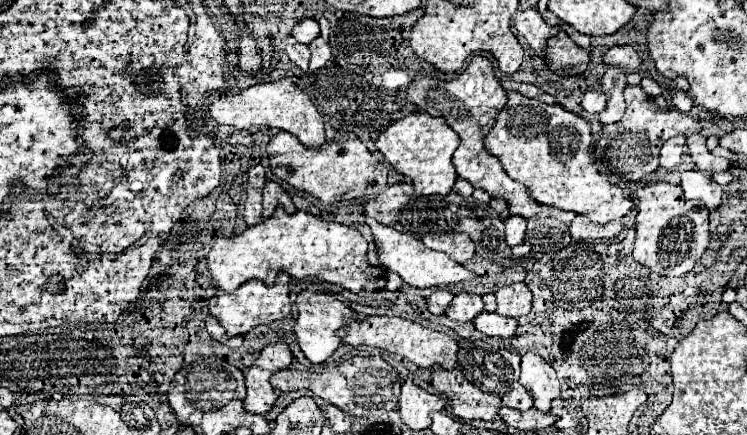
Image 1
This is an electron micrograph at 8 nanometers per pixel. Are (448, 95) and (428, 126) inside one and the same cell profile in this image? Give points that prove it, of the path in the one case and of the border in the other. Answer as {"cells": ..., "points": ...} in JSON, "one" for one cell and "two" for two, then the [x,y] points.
{"cells":"two","points":[[419,111],[425,111],[434,117],[444,117],[444,119],[449,120],[450,127],[459,135],[460,144],[455,150],[452,159],[458,178]]}

